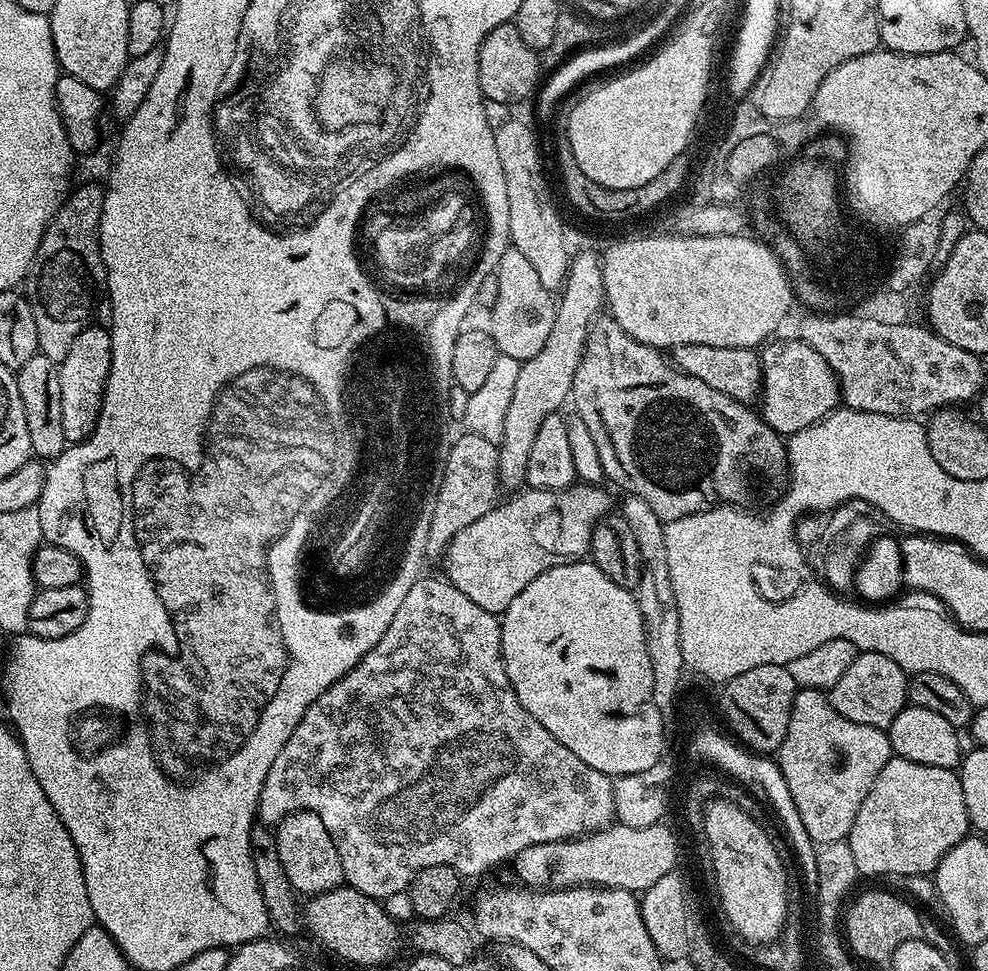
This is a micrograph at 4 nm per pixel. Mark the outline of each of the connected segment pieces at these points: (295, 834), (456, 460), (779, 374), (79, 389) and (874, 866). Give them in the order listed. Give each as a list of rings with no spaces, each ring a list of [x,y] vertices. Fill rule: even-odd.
[[[292,812],[275,825],[274,835],[278,846],[278,858],[282,858],[282,870],[290,878],[290,886],[305,897],[311,898],[341,887],[345,883],[342,858],[326,822],[316,812]]]
[[[465,431],[464,436],[456,436],[452,449],[446,458],[446,470],[442,474],[442,486],[438,490],[438,502],[434,502],[434,518],[430,518],[430,530],[426,534],[426,553],[429,557],[443,557],[449,542],[460,530],[466,530],[470,522],[478,522],[498,503],[496,495],[502,492],[498,474],[497,445],[478,438],[478,434]]]
[[[775,340],[765,343],[759,353],[762,399],[758,408],[766,423],[787,438],[836,411],[841,403],[840,383],[826,358],[818,350],[810,350],[804,340]]]
[[[90,326],[74,338],[70,354],[60,365],[62,382],[62,434],[66,434],[68,444],[81,444],[94,430],[102,410],[104,391],[108,381],[108,371],[112,361],[112,334],[107,328]]]
[[[893,755],[874,778],[847,842],[861,877],[924,876],[935,873],[944,855],[969,832],[959,775],[951,768],[922,766]]]

